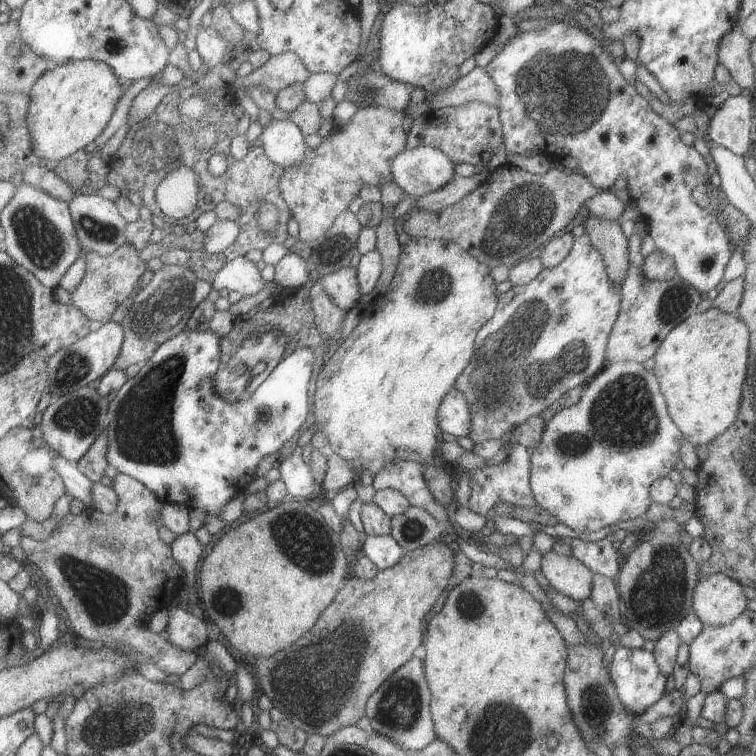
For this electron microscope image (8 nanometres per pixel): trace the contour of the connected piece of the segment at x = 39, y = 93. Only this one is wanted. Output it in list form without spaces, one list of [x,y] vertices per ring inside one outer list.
[[[100,60],[68,61],[44,74],[31,92],[29,124],[37,153],[60,162],[80,150],[91,149],[120,106],[122,85],[117,71]]]

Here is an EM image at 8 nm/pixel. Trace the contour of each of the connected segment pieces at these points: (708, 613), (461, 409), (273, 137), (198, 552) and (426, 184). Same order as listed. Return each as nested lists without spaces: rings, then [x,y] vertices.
[[[714,573],[699,577],[693,596],[693,612],[703,622],[703,626],[722,626],[736,620],[744,610],[748,609],[748,600],[752,593],[741,582],[726,576],[726,574]]]
[[[452,388],[444,396],[438,408],[438,424],[444,433],[456,438],[470,434],[470,409],[466,396],[456,388]]]
[[[273,118],[270,124],[263,128],[261,139],[268,156],[285,168],[302,164],[310,150],[302,127],[290,118],[286,120]]]
[[[195,533],[177,535],[172,545],[177,561],[186,569],[186,585],[194,588],[196,572],[204,558],[206,546],[198,540]]]
[[[430,145],[402,150],[393,160],[393,181],[415,198],[440,190],[454,178],[455,164]]]

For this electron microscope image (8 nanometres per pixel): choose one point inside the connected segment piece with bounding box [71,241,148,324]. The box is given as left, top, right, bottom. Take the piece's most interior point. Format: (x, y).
(110, 280)

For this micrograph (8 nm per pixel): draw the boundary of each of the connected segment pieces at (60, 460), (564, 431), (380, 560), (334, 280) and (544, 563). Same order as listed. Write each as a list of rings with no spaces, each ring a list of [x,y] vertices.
[[[58,455],[54,459],[54,467],[62,478],[65,479],[68,492],[76,498],[79,498],[87,505],[87,508],[94,508],[94,486],[96,483],[80,470],[79,463],[70,462],[68,458]]]
[[[618,361],[607,364],[589,383],[584,386],[582,398],[572,406],[558,411],[548,422],[538,446],[531,450],[531,474],[530,484],[534,499],[541,509],[550,512],[558,518],[560,523],[570,526],[574,532],[596,532],[600,528],[612,526],[618,522],[634,520],[634,518],[646,517],[648,508],[653,500],[650,487],[655,480],[668,477],[670,471],[675,468],[676,462],[681,459],[681,446],[685,436],[667,409],[667,402],[661,391],[658,378],[652,370],[646,370],[642,363],[636,361]]]
[[[370,535],[361,546],[361,554],[366,555],[379,570],[396,565],[405,556],[402,546],[390,535]]]
[[[346,267],[322,277],[319,281],[336,302],[347,311],[355,311],[361,298],[358,286],[357,268]]]
[[[548,551],[541,559],[541,571],[552,588],[581,602],[591,596],[594,573],[574,556]]]

